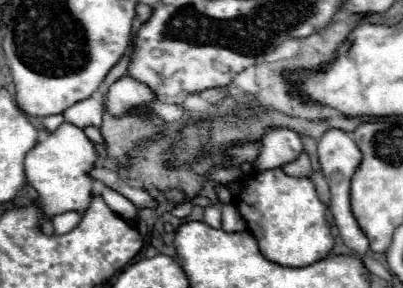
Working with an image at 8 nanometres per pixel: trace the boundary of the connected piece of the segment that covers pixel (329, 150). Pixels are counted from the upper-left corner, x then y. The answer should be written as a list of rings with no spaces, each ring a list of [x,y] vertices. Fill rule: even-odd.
[[[328,130],[320,140],[318,140],[318,162],[320,162],[320,170],[330,186],[330,192],[332,192],[332,202],[330,202],[330,212],[334,216],[334,222],[340,230],[340,236],[344,240],[344,244],[354,250],[354,254],[364,254],[368,252],[368,238],[366,234],[362,234],[362,228],[358,226],[358,222],[354,222],[354,216],[352,216],[352,210],[350,210],[350,178],[354,174],[354,170],[358,168],[360,164],[360,150],[358,146],[354,144],[354,140],[350,138],[348,132],[342,132],[342,130]]]

